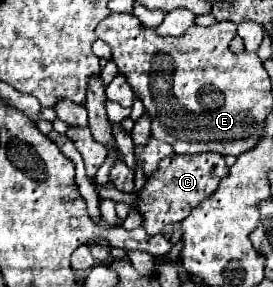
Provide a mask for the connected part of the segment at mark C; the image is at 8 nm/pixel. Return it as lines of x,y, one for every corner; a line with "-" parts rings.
194,154
194,156
172,156
162,158
160,166
152,172
138,194
138,212
142,226
150,236
162,234
166,224
182,222
204,198
212,196
222,178
228,176
228,166
220,154

